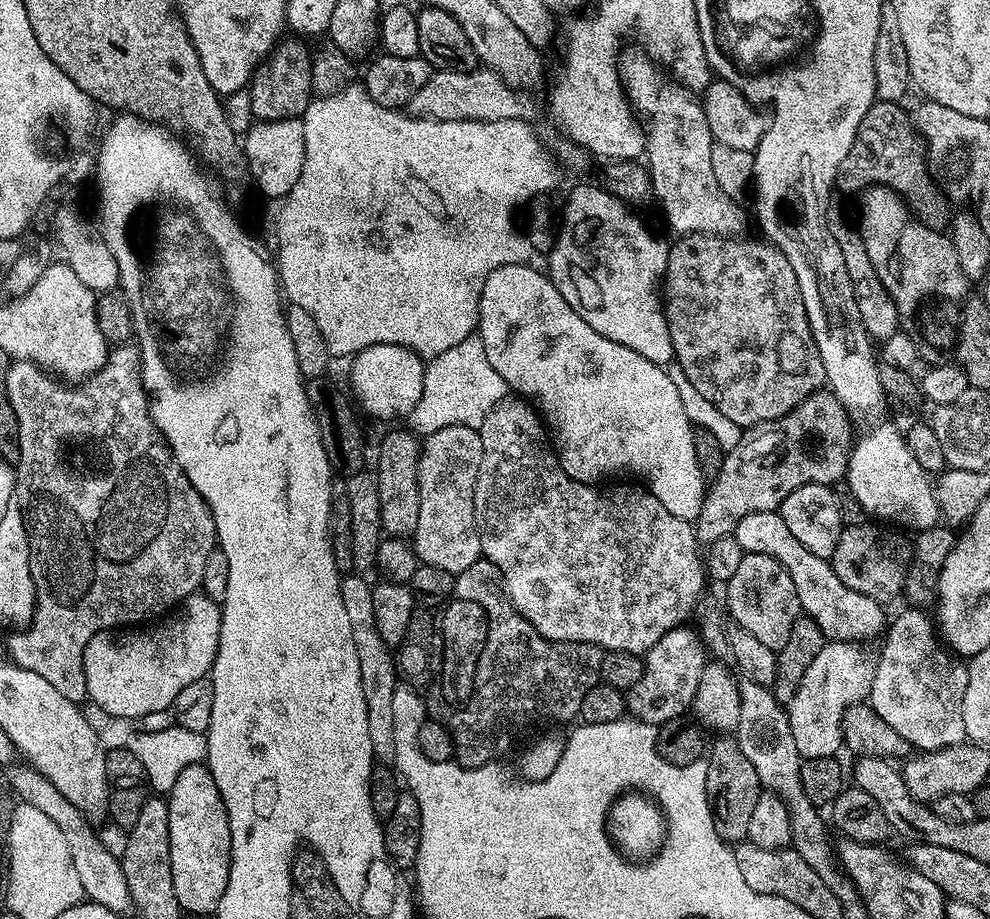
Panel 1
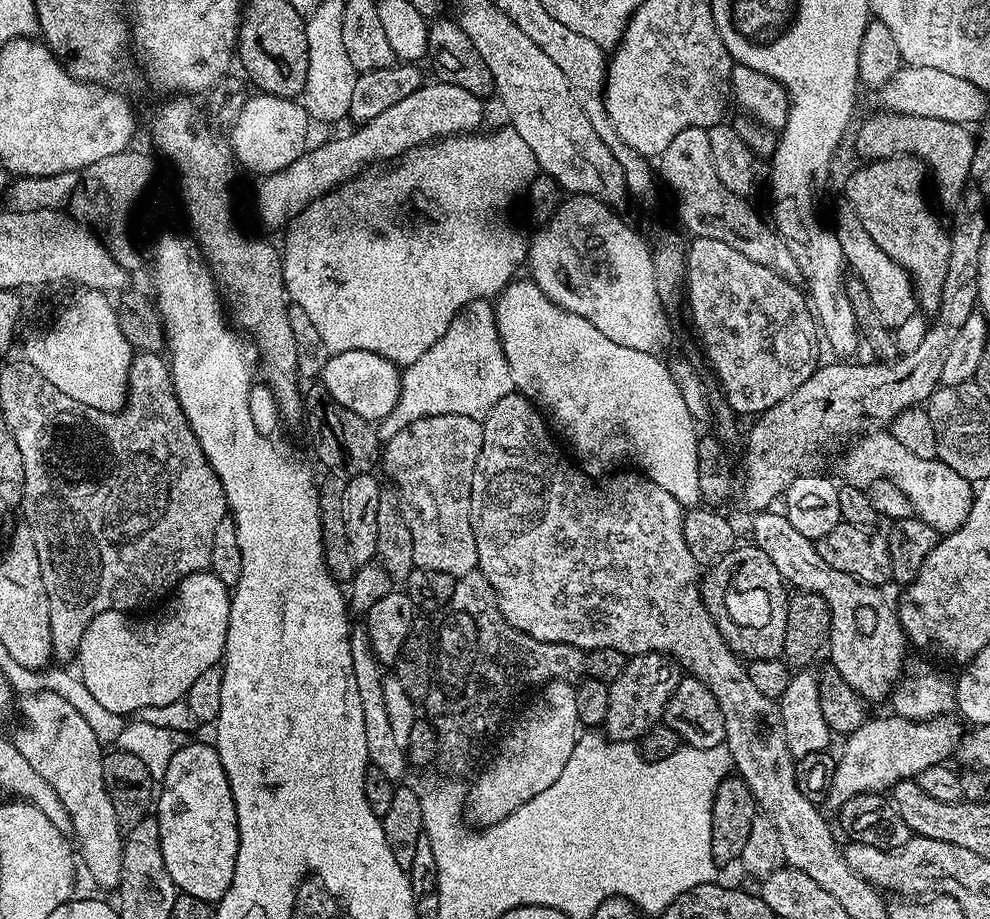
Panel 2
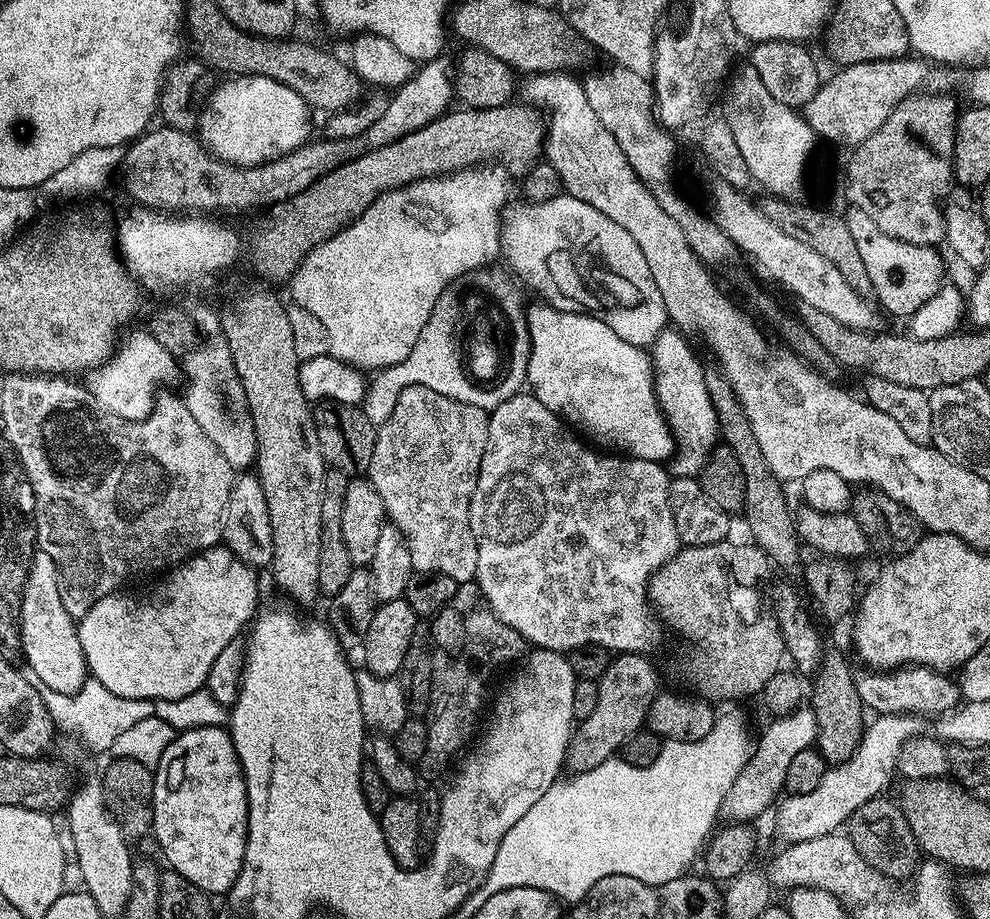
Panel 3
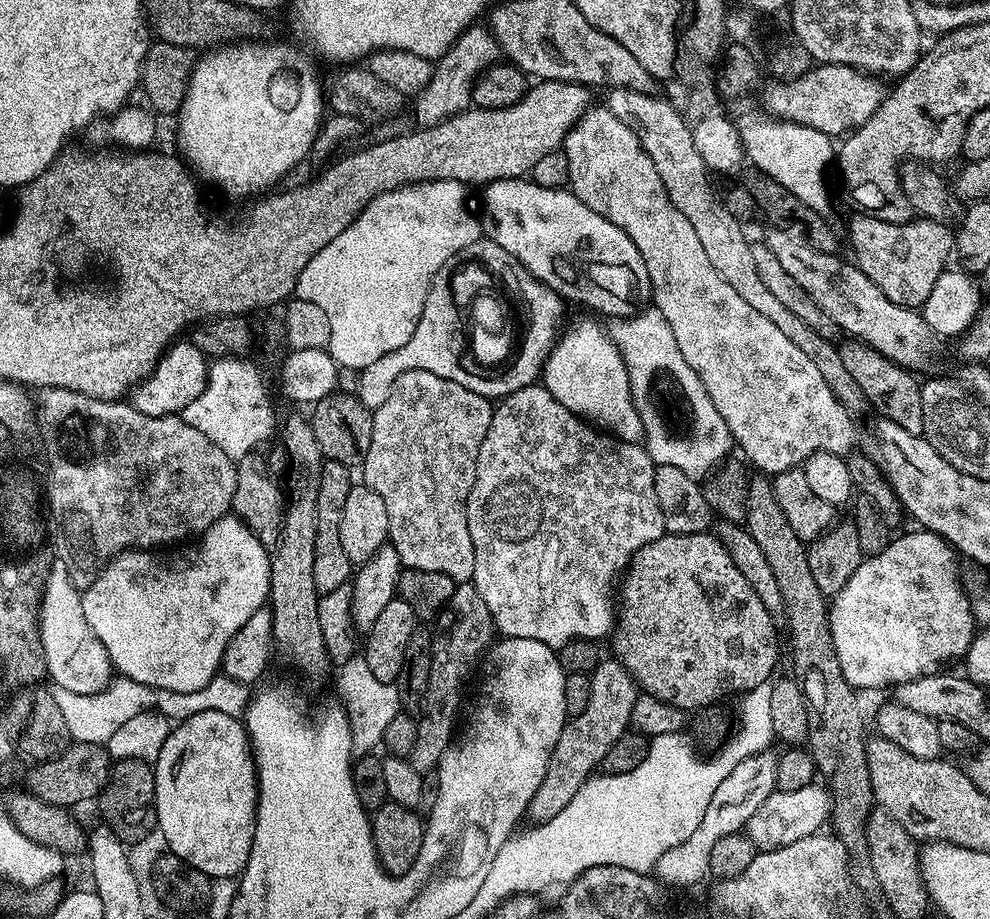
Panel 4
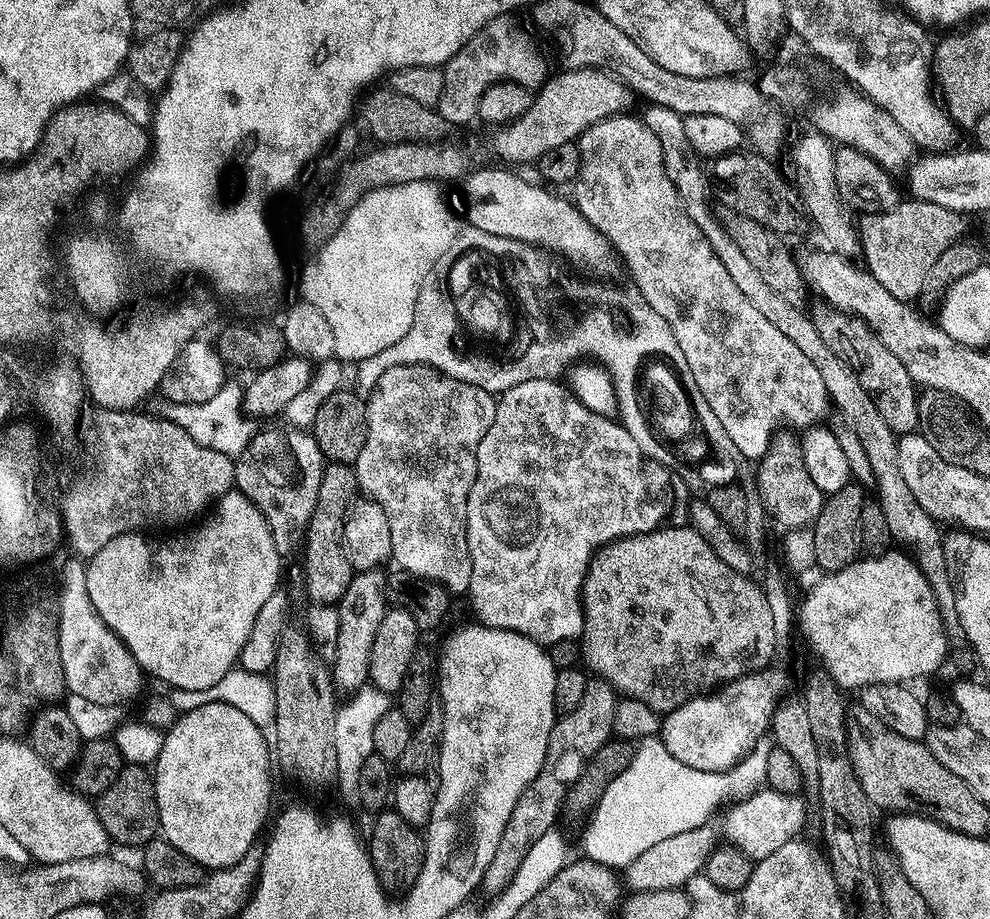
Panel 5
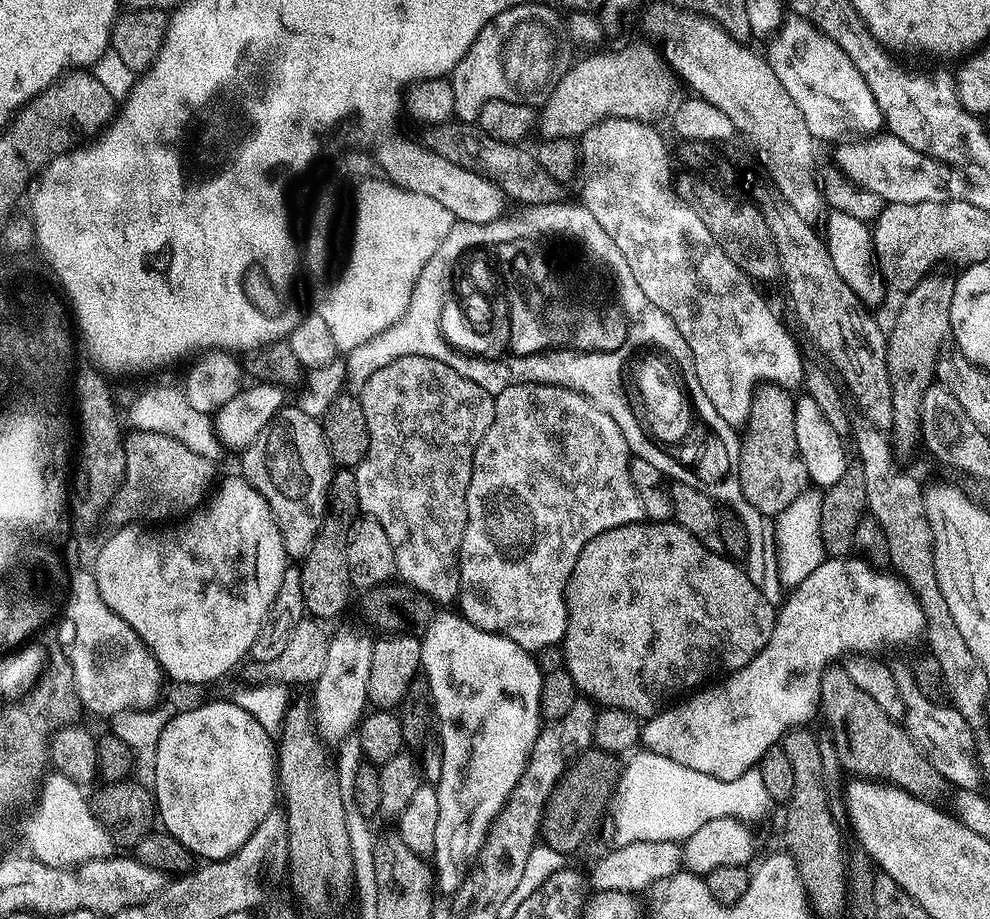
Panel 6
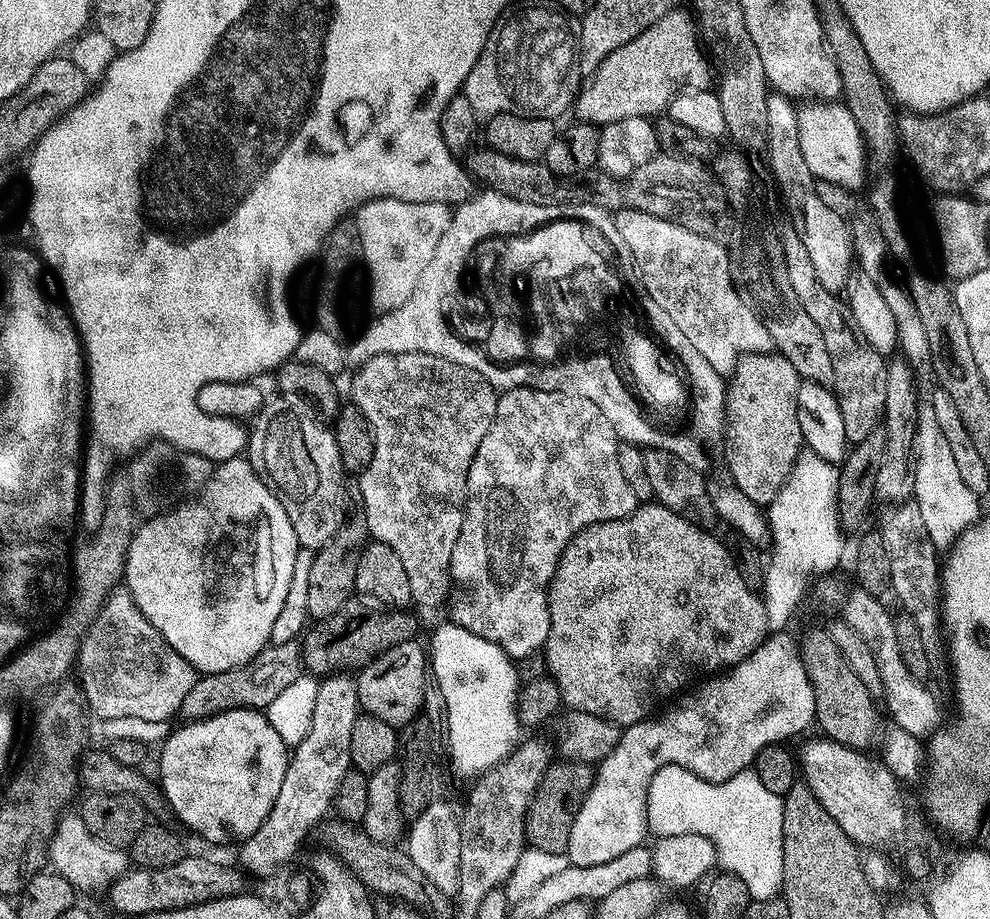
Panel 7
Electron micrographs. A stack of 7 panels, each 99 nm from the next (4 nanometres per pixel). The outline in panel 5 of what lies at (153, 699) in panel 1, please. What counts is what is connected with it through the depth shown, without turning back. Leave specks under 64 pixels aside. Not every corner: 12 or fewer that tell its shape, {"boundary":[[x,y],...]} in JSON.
{"boundary":[[227,492],[184,537],[90,557],[93,610],[149,677],[237,667],[282,558]]}

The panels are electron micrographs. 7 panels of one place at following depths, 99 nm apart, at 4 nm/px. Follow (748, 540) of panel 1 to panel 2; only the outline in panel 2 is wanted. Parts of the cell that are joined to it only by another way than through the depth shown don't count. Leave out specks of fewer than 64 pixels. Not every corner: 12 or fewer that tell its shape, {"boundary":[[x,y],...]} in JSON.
{"boundary":[[783,511],[751,517],[751,543],[793,589],[824,597],[831,667],[865,702],[904,668],[897,609],[834,570]]}

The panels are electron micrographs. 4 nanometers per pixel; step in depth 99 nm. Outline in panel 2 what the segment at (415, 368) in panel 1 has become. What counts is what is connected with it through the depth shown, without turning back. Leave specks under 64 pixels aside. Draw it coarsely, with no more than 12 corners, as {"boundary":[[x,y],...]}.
{"boundary":[[368,350],[329,355],[322,386],[346,410],[379,422],[402,372]]}

